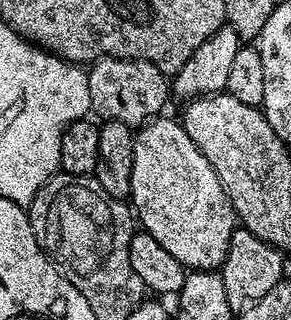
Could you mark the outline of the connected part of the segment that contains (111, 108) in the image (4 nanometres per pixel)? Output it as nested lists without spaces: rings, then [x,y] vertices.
[[[102,55],[88,66],[87,72],[89,104],[92,112],[98,113],[98,118],[122,121],[130,127],[141,127],[154,120],[164,110],[161,108],[171,101],[170,78],[150,61],[141,61],[137,57]]]

